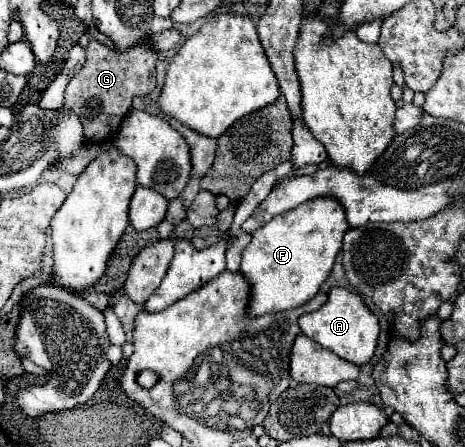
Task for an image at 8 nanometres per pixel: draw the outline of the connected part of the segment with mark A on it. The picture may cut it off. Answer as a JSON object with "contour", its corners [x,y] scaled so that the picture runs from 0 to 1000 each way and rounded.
{"contour":[[[712,644],[708,671],[677,698],[652,702],[643,711],[647,743],[677,765],[686,765],[695,779],[708,779],[729,801],[755,810],[755,814],[785,814],[806,792],[806,770],[815,752],[815,716],[811,707],[785,685],[781,667],[772,658],[759,658],[746,644]]]}

